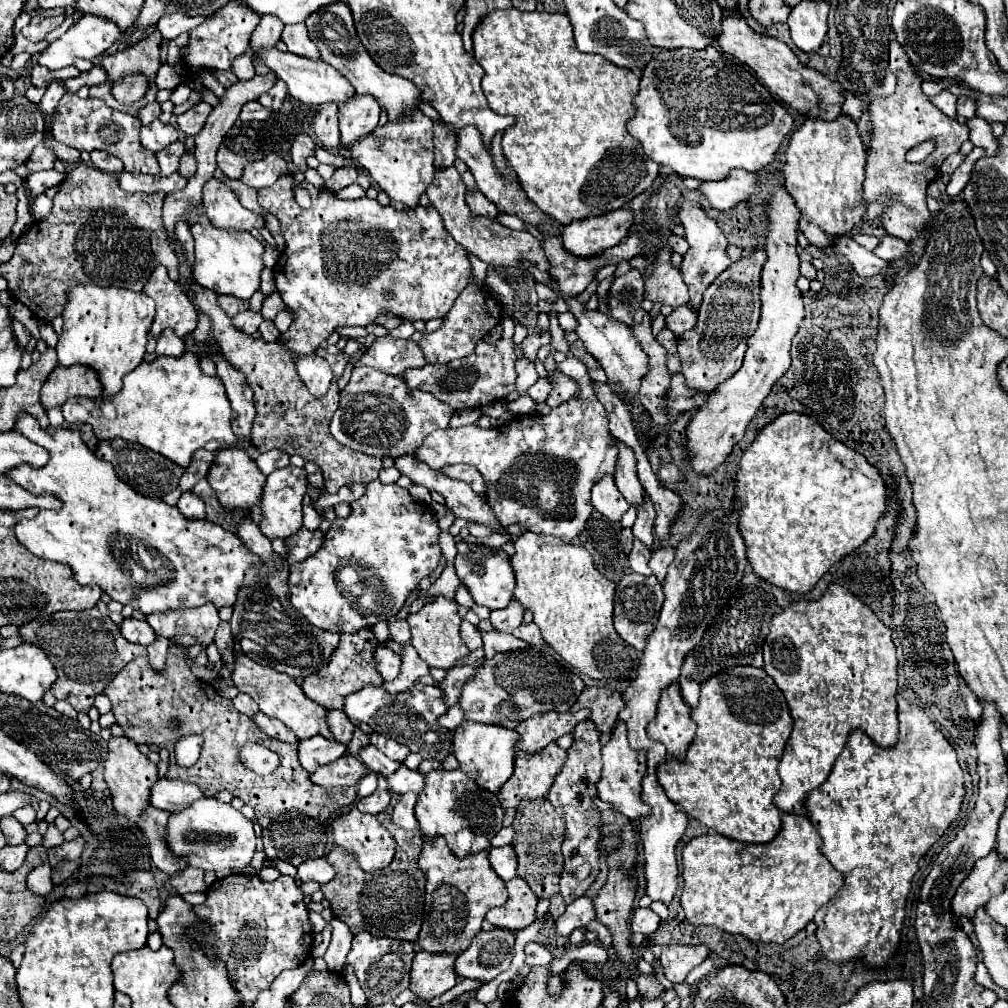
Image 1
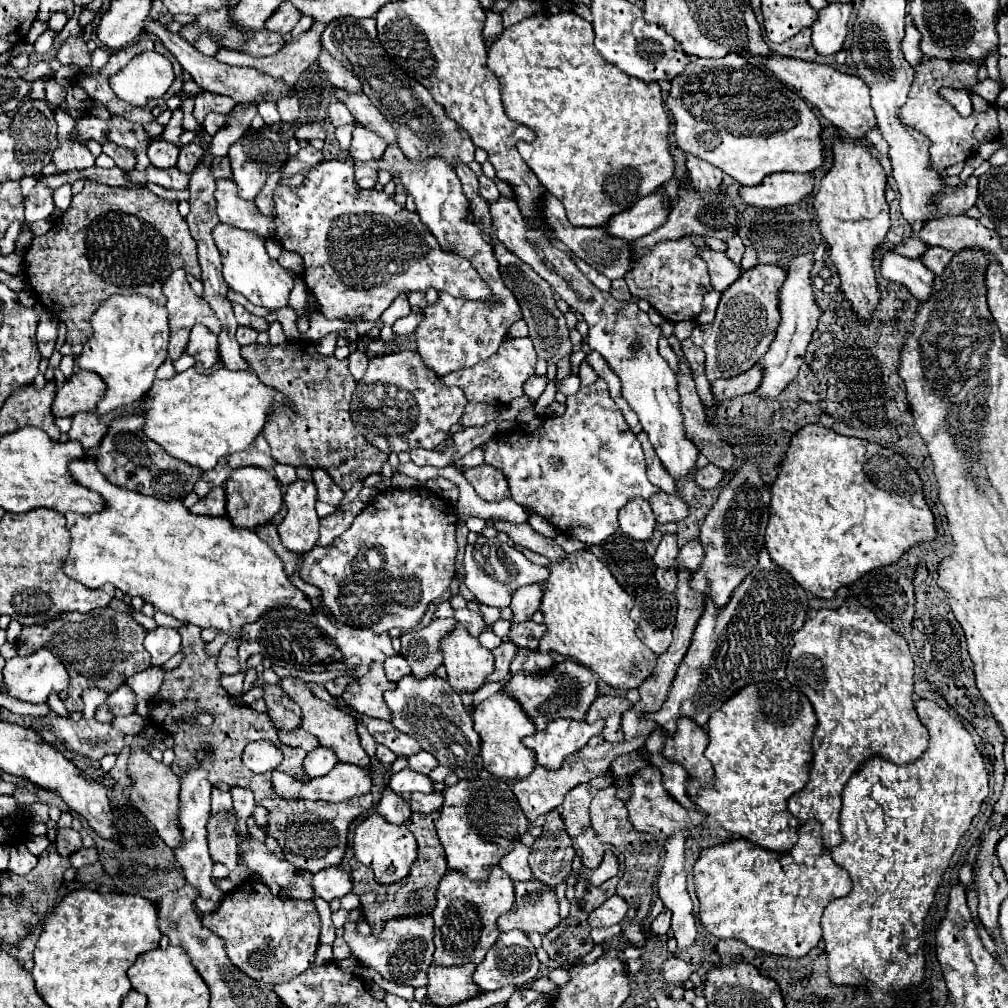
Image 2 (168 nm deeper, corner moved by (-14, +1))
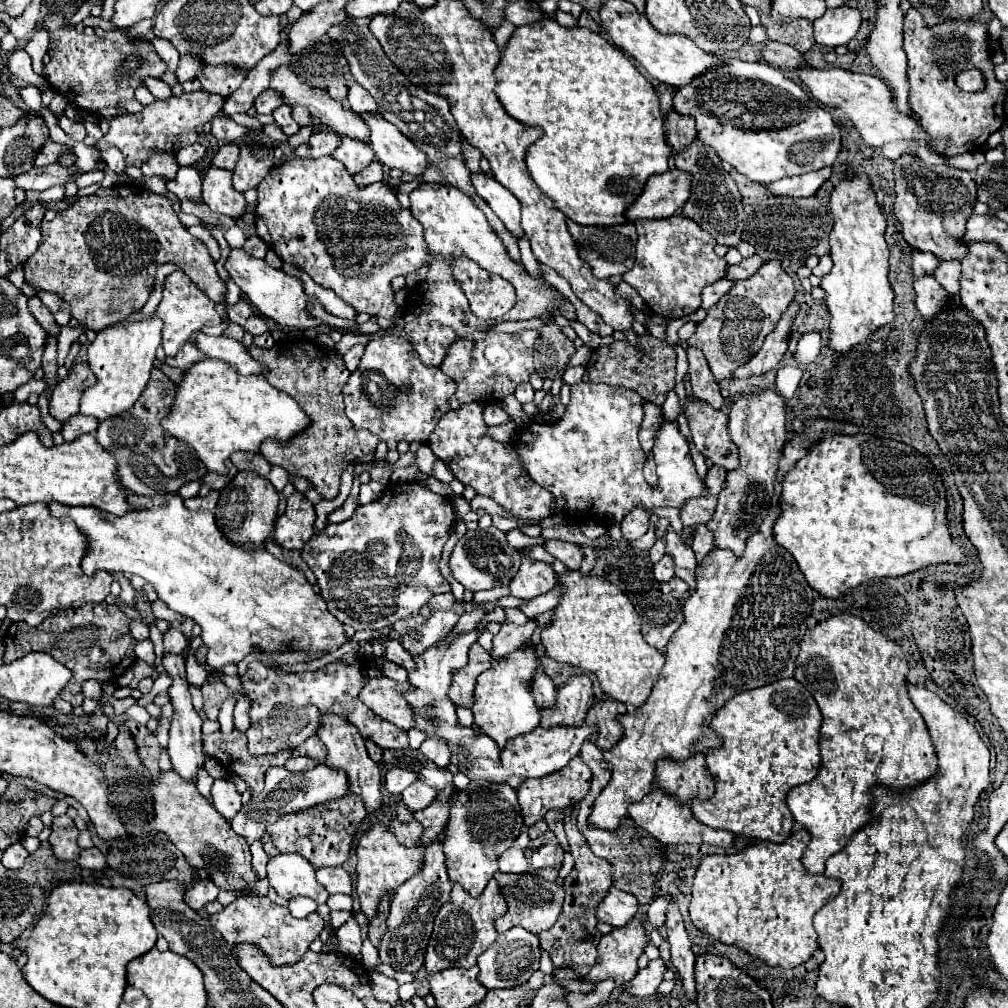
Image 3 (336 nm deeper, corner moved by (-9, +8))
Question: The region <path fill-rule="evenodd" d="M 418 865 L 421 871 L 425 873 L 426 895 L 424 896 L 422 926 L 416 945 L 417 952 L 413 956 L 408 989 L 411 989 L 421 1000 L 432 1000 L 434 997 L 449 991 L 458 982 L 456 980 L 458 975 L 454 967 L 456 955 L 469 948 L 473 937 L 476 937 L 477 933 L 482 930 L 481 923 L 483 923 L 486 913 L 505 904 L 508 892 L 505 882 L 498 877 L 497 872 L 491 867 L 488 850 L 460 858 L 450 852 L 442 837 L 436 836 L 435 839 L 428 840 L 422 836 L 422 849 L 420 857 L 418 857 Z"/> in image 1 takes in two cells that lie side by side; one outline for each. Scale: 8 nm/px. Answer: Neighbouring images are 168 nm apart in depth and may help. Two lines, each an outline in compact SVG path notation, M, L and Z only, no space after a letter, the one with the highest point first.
M422 836L422 849L418 865L425 873L426 895L422 926L417 949L429 953L454 953L469 948L469 944L481 931L486 913L505 904L508 892L505 882L498 877L488 859L488 850L465 857L456 857L440 836L428 840Z
M417 949L410 970L410 985L421 1000L432 1000L449 991L458 982L454 953L429 953Z

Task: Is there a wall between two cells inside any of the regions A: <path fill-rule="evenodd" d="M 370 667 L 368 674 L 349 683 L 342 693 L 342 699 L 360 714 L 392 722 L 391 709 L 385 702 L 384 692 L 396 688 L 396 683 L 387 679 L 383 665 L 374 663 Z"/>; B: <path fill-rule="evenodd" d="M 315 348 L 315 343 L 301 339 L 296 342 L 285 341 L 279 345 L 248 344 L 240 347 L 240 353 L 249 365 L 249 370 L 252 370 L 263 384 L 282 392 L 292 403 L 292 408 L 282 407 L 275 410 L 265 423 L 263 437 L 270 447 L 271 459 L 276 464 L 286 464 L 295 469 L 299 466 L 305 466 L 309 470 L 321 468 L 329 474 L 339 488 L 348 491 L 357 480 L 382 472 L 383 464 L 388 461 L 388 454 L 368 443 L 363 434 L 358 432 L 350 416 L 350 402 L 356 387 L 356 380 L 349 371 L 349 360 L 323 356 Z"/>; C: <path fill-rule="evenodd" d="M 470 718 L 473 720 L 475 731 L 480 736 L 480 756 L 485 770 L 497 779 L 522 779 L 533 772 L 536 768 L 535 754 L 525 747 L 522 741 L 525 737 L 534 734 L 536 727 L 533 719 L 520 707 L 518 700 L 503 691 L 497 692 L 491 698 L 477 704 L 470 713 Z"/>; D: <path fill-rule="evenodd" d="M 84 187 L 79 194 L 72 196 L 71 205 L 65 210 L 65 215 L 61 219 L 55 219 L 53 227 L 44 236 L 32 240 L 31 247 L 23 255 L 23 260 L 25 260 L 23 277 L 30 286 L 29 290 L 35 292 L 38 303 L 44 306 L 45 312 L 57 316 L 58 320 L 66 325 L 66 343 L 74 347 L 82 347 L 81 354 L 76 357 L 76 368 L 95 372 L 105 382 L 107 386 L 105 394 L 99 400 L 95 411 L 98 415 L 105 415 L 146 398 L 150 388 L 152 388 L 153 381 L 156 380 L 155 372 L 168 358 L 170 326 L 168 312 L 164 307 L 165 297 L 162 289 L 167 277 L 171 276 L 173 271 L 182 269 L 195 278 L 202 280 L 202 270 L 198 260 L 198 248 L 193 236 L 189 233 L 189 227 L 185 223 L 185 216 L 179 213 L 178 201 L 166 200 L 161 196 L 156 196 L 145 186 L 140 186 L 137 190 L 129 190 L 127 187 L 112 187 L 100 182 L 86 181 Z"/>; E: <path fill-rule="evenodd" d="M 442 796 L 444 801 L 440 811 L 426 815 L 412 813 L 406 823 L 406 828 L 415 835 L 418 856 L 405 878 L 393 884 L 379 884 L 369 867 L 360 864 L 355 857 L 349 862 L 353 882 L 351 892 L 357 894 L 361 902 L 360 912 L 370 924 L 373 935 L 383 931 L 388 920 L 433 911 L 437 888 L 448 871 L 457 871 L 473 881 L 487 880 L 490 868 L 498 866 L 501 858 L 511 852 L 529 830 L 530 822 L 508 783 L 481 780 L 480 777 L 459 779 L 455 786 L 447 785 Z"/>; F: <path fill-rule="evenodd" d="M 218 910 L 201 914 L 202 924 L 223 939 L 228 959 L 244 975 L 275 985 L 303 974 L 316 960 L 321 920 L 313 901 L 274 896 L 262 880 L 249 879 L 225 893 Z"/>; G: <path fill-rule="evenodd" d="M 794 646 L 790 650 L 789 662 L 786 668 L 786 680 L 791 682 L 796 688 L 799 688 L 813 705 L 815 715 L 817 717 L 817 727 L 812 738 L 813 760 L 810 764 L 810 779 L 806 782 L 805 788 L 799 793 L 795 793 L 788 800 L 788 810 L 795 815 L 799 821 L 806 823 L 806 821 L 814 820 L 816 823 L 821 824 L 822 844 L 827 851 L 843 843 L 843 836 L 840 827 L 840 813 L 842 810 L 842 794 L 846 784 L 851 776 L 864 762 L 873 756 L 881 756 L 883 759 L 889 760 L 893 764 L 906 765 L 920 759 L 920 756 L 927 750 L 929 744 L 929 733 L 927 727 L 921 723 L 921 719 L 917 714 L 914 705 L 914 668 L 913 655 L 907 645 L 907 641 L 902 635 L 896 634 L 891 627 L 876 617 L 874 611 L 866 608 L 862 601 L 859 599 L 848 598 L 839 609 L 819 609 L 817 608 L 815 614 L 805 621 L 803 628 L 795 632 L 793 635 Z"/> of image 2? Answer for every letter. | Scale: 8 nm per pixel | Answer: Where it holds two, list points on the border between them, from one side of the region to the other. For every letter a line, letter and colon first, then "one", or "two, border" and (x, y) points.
A: one
B: one
C: one
D: two, border (163, 306), (138, 293), (111, 295), (94, 311), (90, 319), (91, 334), (80, 346)
E: two, border (440, 811), (435, 821), (435, 831), (443, 848), (446, 868), (448, 870)
F: one
G: one

